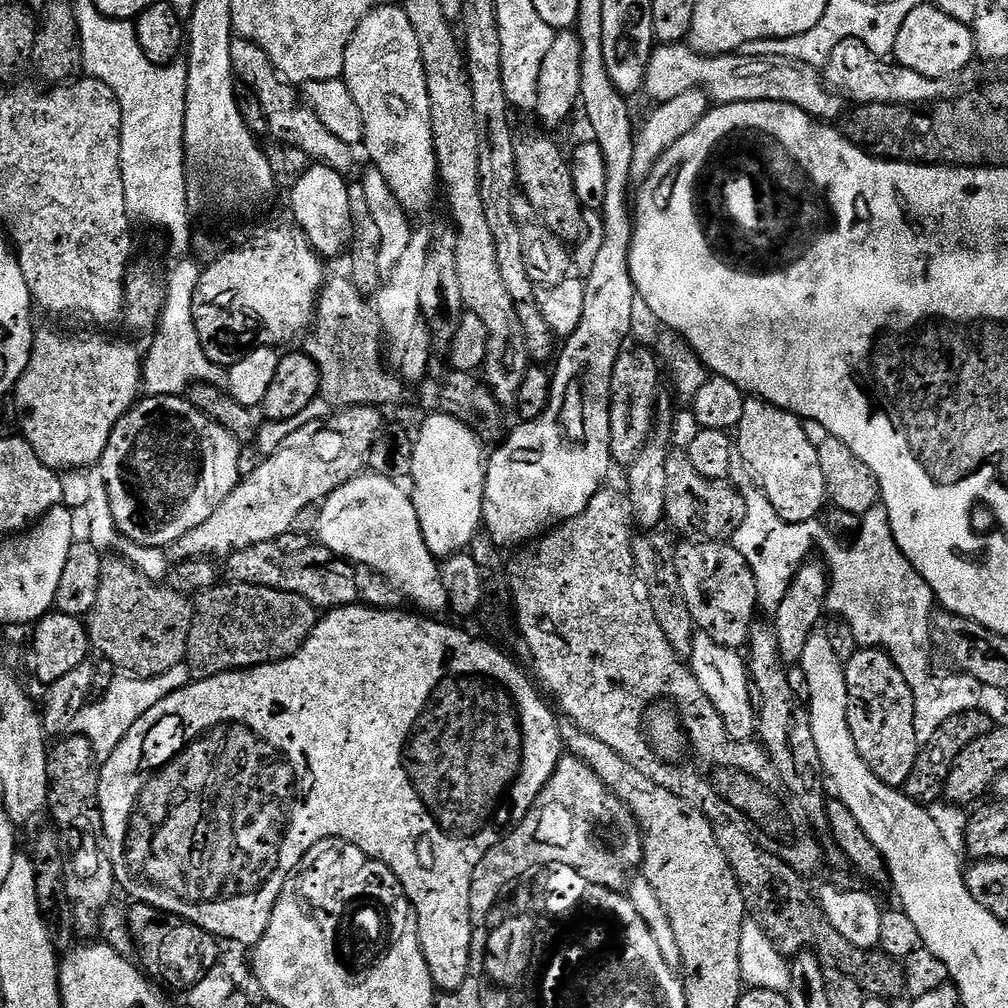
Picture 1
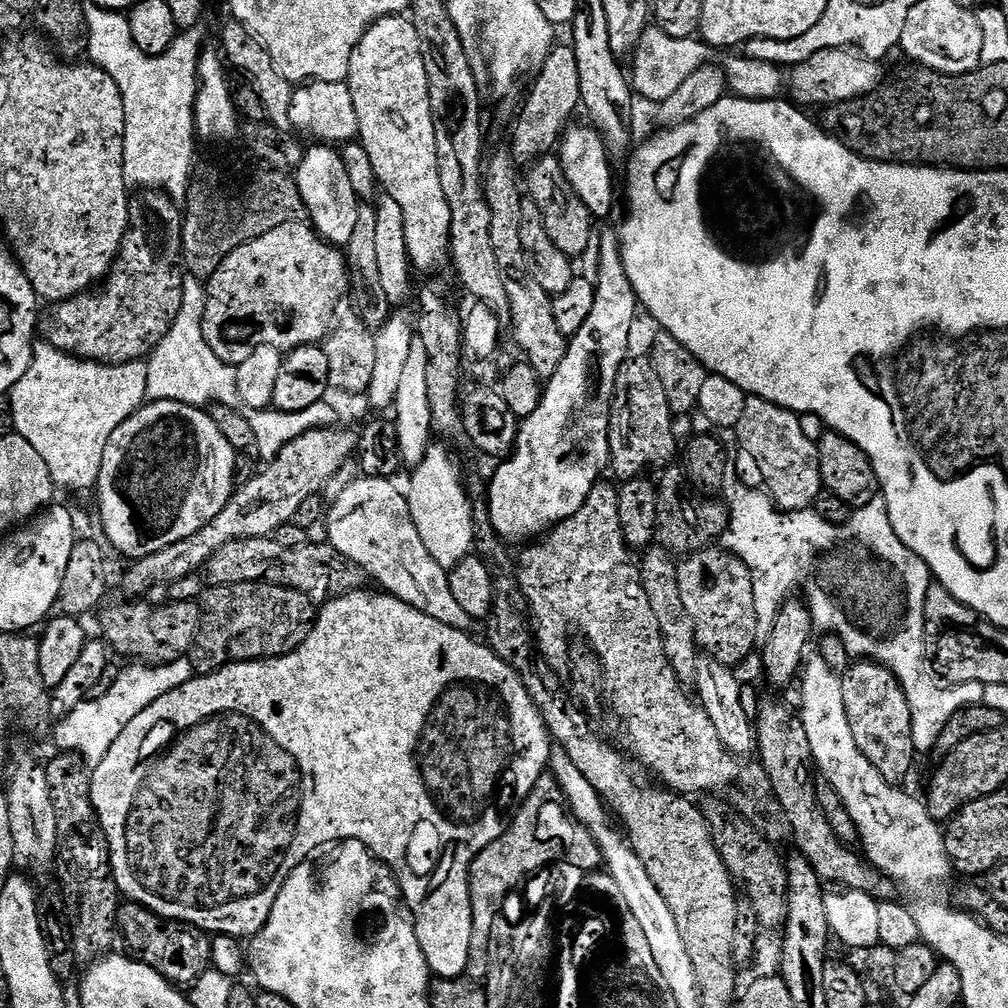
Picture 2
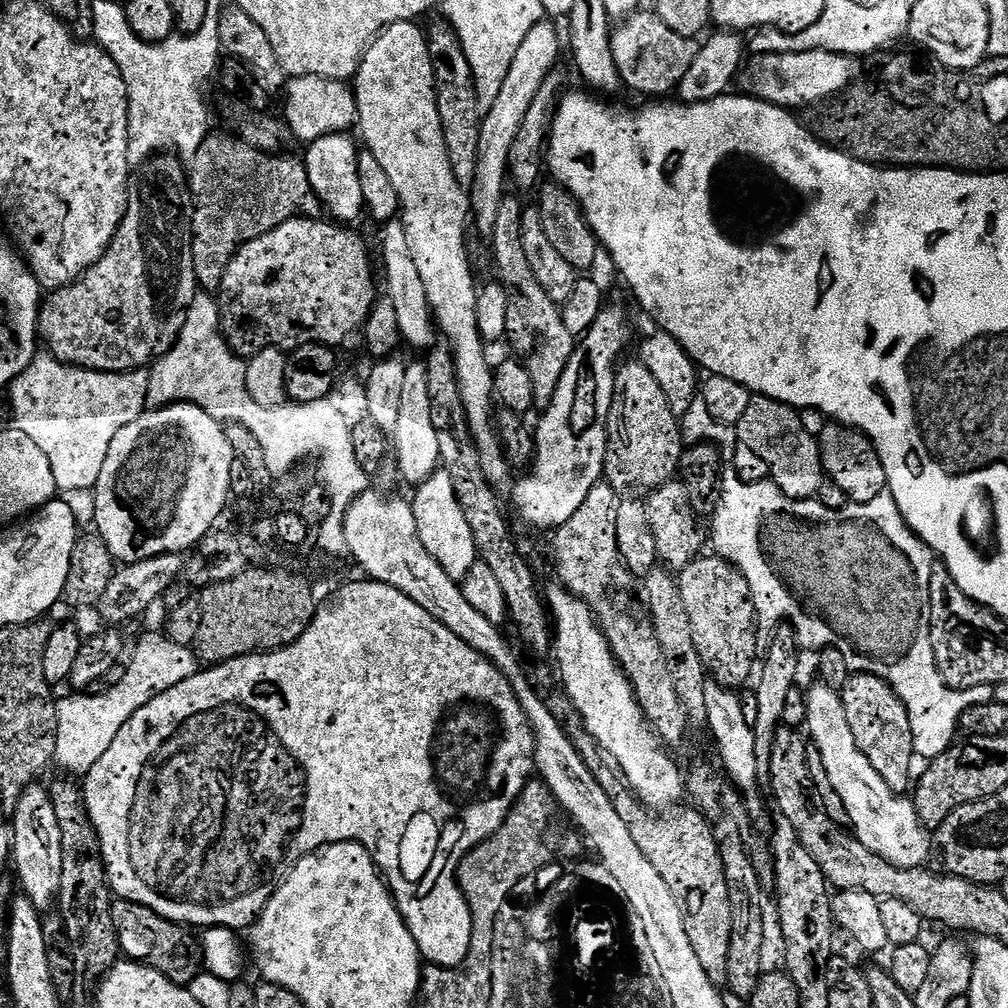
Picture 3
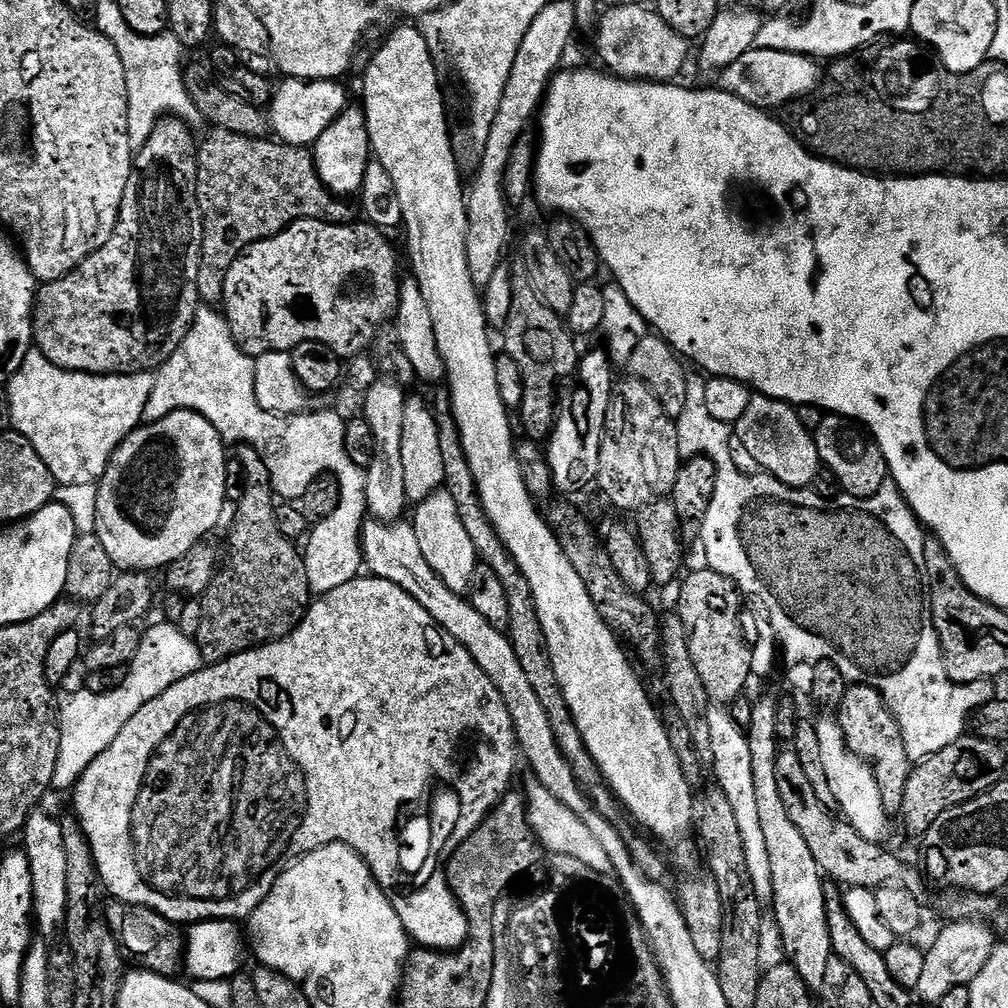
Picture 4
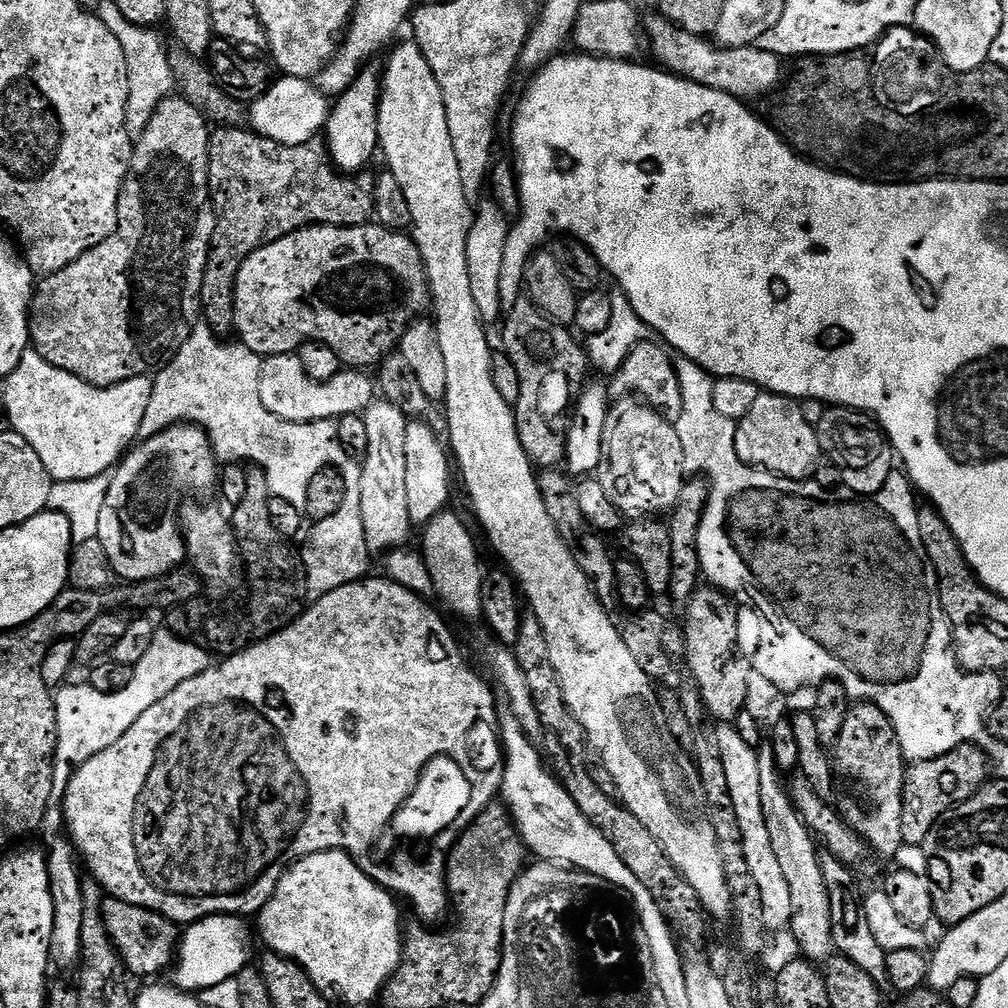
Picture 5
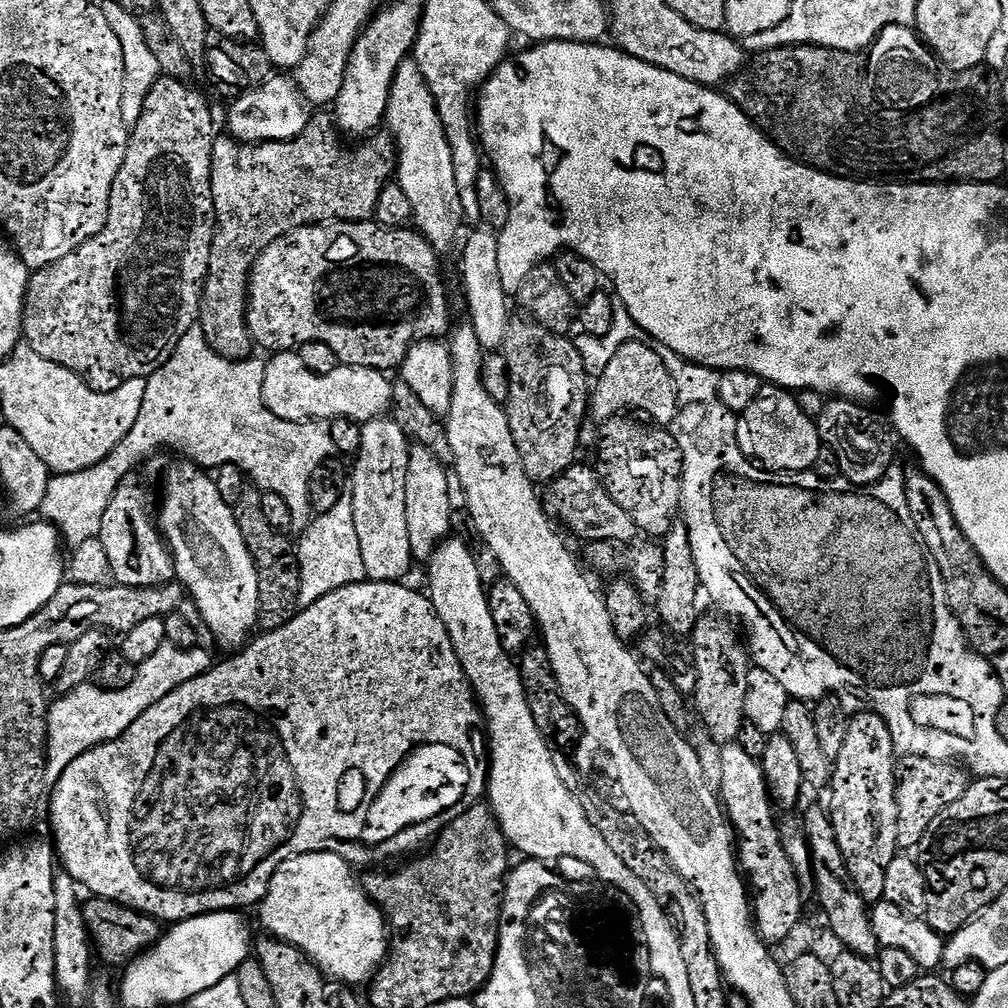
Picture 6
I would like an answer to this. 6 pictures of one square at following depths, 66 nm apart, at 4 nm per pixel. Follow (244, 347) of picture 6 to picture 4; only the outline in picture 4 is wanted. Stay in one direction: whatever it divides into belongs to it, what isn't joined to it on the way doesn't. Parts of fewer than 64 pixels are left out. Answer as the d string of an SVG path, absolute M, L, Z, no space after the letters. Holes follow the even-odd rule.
M209 127L207 131L204 140L202 136L199 141L196 154L196 193L204 215L198 294L205 305L216 306L223 301L224 283L230 266L234 266L248 245L269 240L271 236L289 228L296 220L326 220L329 224L346 224L353 216L352 208L348 205L351 203L347 199L333 196L322 182L316 169L315 155L307 147L277 142L272 138L256 139L215 127Z

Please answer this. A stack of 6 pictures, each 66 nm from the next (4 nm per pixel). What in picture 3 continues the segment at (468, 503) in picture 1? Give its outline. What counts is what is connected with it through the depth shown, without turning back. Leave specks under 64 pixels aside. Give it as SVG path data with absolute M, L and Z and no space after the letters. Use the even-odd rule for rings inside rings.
M438 470L422 485L415 489L416 497L410 503L414 510L414 522L418 522L418 538L422 538L422 546L426 546L426 554L430 554L446 570L446 574L457 582L464 580L478 559L474 538L470 535L470 526L458 506L458 498L454 498L454 485L450 482L450 474Z

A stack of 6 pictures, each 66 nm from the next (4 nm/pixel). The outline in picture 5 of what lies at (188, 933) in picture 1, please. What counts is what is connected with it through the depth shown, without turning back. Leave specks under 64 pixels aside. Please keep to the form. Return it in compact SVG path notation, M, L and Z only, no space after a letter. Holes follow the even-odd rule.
M108 896L100 905L100 917L120 953L120 960L133 977L156 976L163 968L171 969L178 955L182 932L173 921L149 908L134 906L116 896Z

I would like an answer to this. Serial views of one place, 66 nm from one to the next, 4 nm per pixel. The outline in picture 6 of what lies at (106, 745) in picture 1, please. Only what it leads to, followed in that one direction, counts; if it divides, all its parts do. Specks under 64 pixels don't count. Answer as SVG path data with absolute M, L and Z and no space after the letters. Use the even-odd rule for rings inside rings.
M166 643L146 662L138 665L136 677L125 689L113 692L104 691L89 682L78 686L73 692L63 693L60 700L53 699L48 710L48 746L44 758L44 779L49 785L56 785L58 778L82 754L100 744L108 744L118 739L127 728L150 706L154 706L166 694L178 686L206 674L214 663L214 657L203 646L194 648L176 648Z

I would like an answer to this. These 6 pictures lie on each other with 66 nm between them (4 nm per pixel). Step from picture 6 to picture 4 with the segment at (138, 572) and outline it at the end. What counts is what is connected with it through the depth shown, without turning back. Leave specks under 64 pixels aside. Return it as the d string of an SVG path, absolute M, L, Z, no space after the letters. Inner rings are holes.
M178 410L166 414L166 418L158 418L158 422L153 424L141 423L140 427L135 428L123 442L116 447L116 453L112 455L112 461L108 463L103 478L98 482L96 497L98 498L98 518L96 519L95 535L106 546L106 554L110 554L110 562L117 568L126 572L147 572L155 573L155 568L159 570L167 569L168 565L178 562L186 550L190 550L195 544L201 543L205 539L207 532L212 532L216 528L216 523L220 520L220 515L224 512L224 504L228 500L226 494L226 466L228 465L229 453L224 453L226 441L202 418L202 414L191 412L190 410Z

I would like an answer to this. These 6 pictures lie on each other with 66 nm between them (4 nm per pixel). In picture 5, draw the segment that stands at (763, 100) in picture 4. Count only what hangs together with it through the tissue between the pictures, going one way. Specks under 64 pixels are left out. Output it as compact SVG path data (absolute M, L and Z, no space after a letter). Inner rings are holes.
M653 14L649 20L647 17L642 28L646 33L647 47L649 44L656 55L655 63L677 76L683 76L685 80L692 80L710 90L725 92L745 102L753 102L759 96L767 97L781 87L781 57L765 50L758 50L756 47L721 48L711 39L690 34L659 14Z

